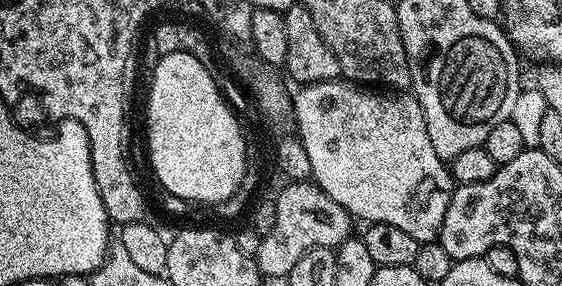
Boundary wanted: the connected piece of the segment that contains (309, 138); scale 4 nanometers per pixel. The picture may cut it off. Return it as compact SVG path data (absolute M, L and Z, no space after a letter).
M346 79L313 83L298 91L293 97L293 123L299 127L299 142L305 147L305 155L309 155L314 183L347 209L352 218L360 217L363 223L393 223L393 227L409 231L420 243L436 240L457 185L451 180L448 162L439 158L433 143L429 143L419 98L407 91L372 91Z

